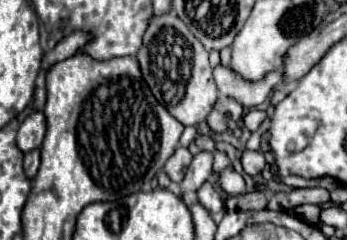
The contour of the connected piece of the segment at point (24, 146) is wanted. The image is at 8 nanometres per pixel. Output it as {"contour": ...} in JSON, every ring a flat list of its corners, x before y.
{"contour":[[35,111,35,113,27,115,17,131,17,147,23,153,29,153,29,151,41,147,45,131,47,131,47,123,45,123,43,111]]}

